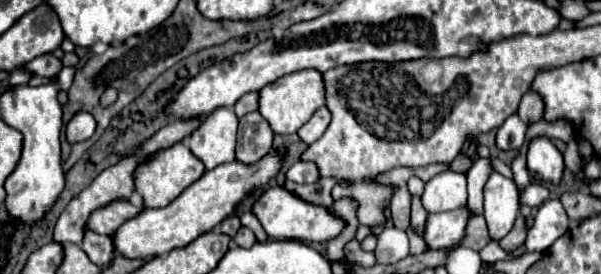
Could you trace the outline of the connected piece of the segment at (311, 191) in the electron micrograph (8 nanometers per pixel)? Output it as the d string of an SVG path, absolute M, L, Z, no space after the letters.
M321 178L319 182L315 184L307 184L307 186L301 186L301 184L295 184L295 182L285 182L285 188L293 194L297 194L299 198L303 198L305 202L311 202L311 204L319 204L319 206L333 206L333 198L331 198L331 190L337 183L347 186L344 181L339 181L335 178Z

